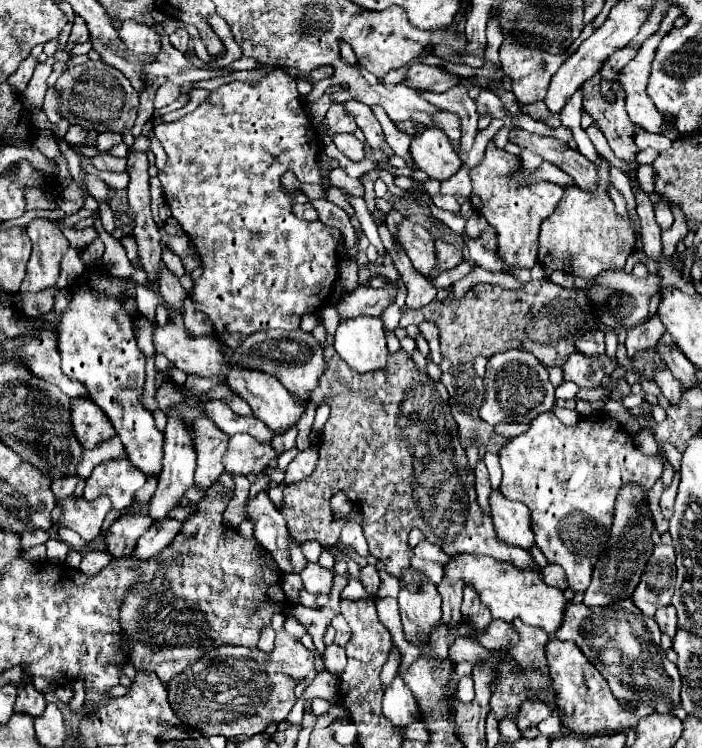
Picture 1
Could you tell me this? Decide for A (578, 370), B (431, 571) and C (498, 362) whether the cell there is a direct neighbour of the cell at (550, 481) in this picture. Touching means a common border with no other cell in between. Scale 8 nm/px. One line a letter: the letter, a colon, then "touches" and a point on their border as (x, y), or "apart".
A: apart
B: apart
C: touches (538, 415)

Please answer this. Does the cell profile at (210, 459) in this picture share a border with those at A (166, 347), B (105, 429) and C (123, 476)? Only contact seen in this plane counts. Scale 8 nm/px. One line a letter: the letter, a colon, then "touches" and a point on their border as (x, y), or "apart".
A: apart
B: apart
C: apart

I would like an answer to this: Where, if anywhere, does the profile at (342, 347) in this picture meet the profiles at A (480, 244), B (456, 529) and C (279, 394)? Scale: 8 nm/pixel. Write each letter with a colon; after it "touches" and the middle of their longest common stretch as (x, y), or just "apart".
A: apart
B: touches (353, 368)
C: apart

